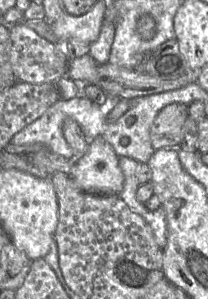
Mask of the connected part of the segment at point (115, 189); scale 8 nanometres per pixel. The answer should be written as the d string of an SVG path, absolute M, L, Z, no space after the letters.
M101 137L90 141L86 153L75 159L70 177L88 193L120 195L124 187L124 174L119 156Z

